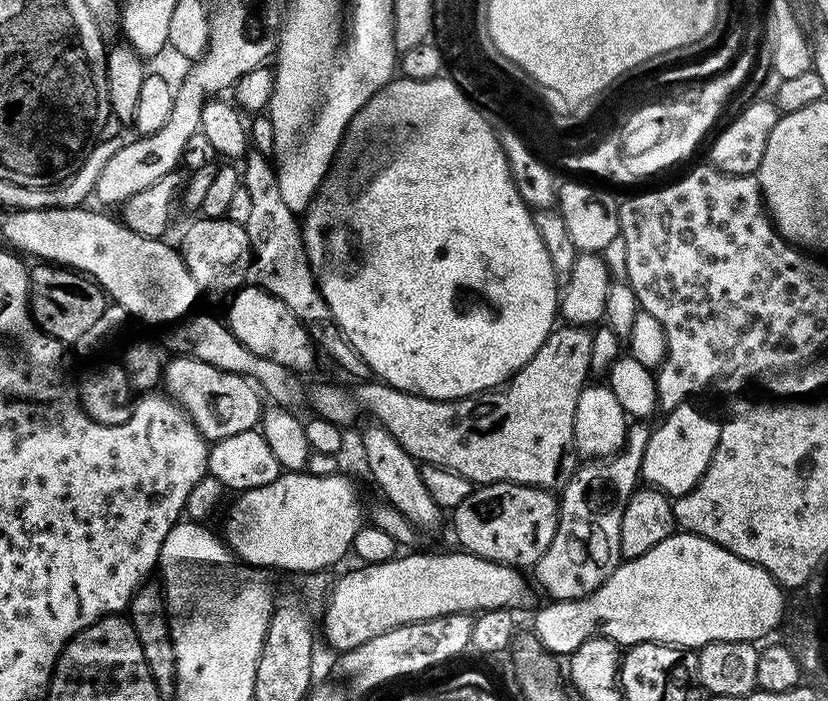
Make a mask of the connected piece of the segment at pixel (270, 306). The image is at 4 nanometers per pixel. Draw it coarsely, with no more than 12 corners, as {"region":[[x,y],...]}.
{"region":[[245,286],[226,323],[293,374],[316,360],[308,329],[274,294]]}

